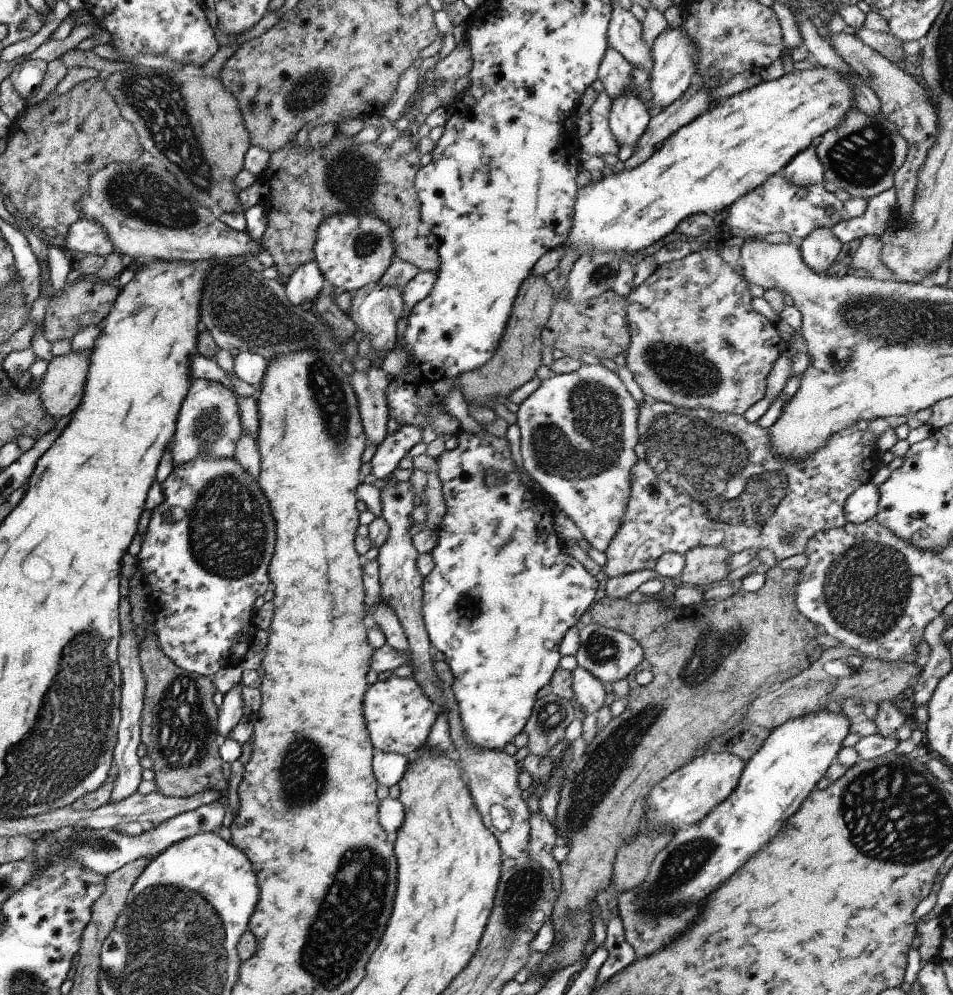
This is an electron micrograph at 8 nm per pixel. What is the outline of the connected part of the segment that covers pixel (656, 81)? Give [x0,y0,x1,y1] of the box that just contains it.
[646,27,696,118]

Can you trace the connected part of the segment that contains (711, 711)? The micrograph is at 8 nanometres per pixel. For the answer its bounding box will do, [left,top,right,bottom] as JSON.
[530,566,823,977]

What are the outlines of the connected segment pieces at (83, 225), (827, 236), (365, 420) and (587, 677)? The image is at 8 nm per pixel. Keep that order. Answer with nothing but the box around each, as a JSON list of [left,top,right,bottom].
[[64,219,114,256],[798,227,841,274],[350,363,388,448],[570,667,604,715]]

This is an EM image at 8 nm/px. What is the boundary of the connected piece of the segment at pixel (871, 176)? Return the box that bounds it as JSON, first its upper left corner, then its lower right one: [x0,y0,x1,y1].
[815,106,906,200]

